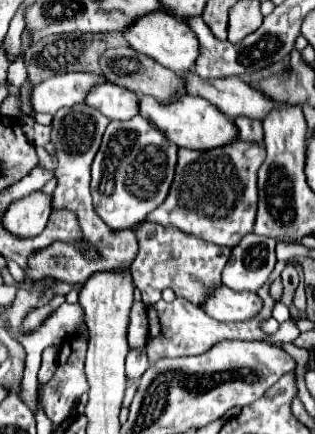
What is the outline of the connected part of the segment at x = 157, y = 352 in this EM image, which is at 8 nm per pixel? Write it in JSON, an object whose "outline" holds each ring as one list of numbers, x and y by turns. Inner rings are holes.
{"outline":[[293,259,288,261,278,261,269,277,269,281,257,291,257,295,263,299,263,309,249,321,241,321,241,323,221,323,211,319,209,315,203,313,201,307,189,303,187,299,175,299,171,303,159,301,151,307,147,307,147,317,149,317,149,335,147,335,147,359,151,365,155,365,159,359,165,357,185,357,185,355,201,355,203,351,207,351,211,345,215,345,217,341,223,339,245,339,245,341,261,341,265,339,265,333,259,329,259,321,271,317,271,307,275,305,275,301,269,297,269,285,281,276,283,267,287,263,293,263]]}

